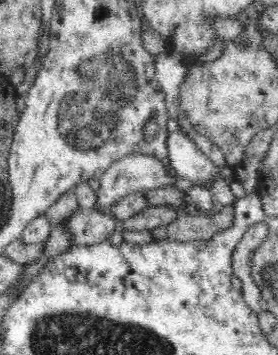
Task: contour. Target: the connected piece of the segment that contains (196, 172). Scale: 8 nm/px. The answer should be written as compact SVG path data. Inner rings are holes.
M182 130L169 132L167 145L166 161L180 178L208 186L220 174L221 166L216 166Z

